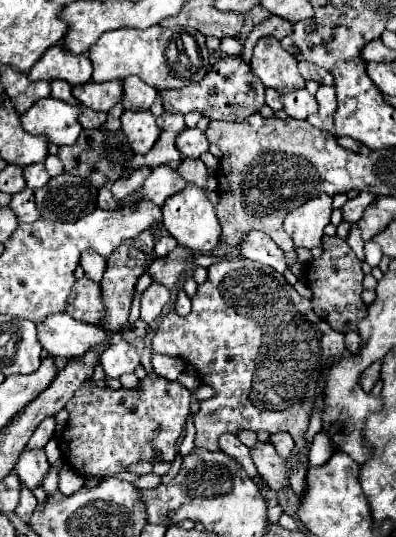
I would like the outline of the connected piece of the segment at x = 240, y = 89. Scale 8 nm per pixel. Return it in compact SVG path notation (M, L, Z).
M226 56L214 62L202 82L194 86L186 86L182 90L166 90L162 94L162 106L166 112L200 112L210 120L224 120L224 122L240 122L248 116L256 114L264 106L264 86L262 82L250 72L250 66L242 60L242 56Z

